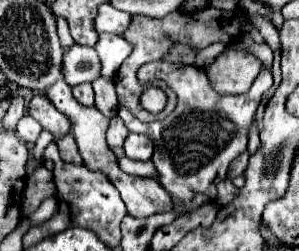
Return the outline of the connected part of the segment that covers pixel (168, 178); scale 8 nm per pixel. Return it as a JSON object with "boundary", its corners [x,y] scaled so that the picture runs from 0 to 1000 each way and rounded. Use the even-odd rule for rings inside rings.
{"boundary":[[[495,247],[462,279],[468,327],[502,311],[542,311],[595,375],[595,422],[542,486],[475,494],[428,438],[401,438],[395,462],[421,510],[488,526],[515,558],[508,645],[528,677],[528,725],[569,765],[582,797],[622,813],[622,837],[662,829],[669,813],[722,797],[722,733],[756,709],[756,677],[783,629],[823,598],[829,518],[849,494],[849,454],[876,375],[910,343],[910,287],[876,263],[870,295],[843,327],[836,359],[796,382],[722,375],[689,311],[689,287],[656,263],[575,263],[575,247]],[[435,486],[455,494],[435,510]]]}

